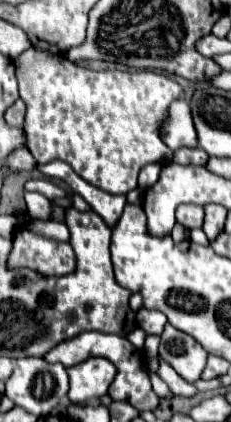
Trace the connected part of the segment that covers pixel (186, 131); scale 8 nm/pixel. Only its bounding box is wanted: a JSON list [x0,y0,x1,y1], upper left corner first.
[161,98,197,150]

